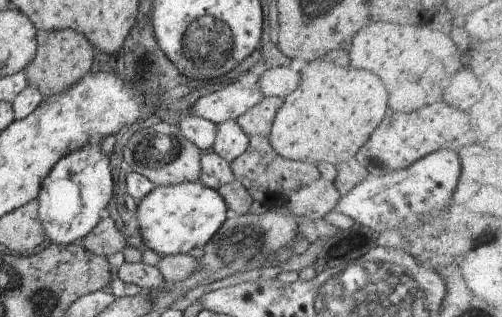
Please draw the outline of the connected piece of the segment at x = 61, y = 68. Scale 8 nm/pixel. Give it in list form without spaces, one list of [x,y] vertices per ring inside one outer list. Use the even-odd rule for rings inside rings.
[[[67,29],[38,30],[37,53],[24,69],[29,86],[40,91],[43,97],[60,94],[89,73],[95,54],[94,47],[79,32]]]

